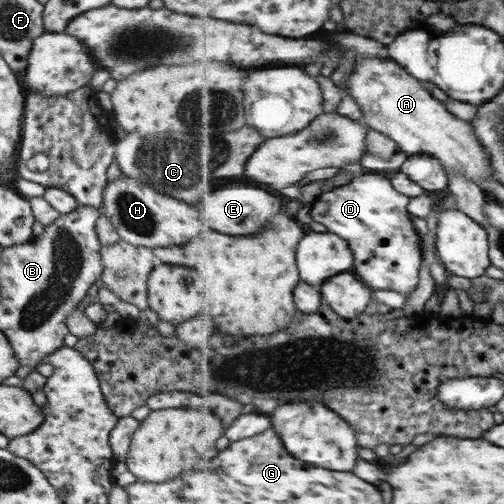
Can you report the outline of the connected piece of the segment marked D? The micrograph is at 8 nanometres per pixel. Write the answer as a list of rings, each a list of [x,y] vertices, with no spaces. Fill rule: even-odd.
[[[367,172],[353,177],[346,185],[335,187],[321,194],[311,206],[311,216],[315,222],[320,222],[330,233],[335,233],[349,241],[353,249],[356,263],[353,273],[362,279],[369,287],[377,290],[394,290],[400,294],[411,294],[419,286],[419,270],[423,262],[423,252],[419,233],[416,231],[412,218],[409,218],[408,206],[411,197],[399,192],[392,183],[389,174],[382,172]]]

